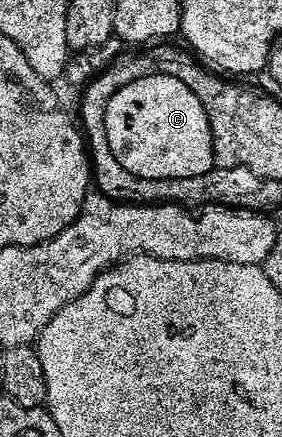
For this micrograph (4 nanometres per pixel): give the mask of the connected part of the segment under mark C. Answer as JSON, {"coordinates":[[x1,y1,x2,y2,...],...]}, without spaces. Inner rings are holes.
{"coordinates":[[154,74,122,86,122,90,115,92,104,107,103,127,114,158,118,158,130,174,138,174,142,178,194,178,211,172,214,167,206,110,202,110,202,102,194,98,194,90,190,90,186,82,178,82,178,78]]}

